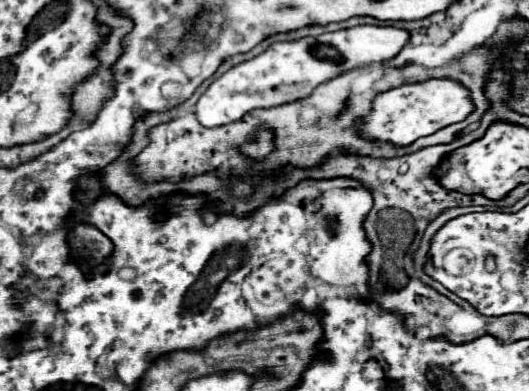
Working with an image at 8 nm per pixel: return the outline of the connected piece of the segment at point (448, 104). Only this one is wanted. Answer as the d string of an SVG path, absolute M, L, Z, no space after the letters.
M427 79L421 83L405 83L395 89L377 93L367 117L355 121L357 133L367 141L391 143L397 147L407 147L419 137L435 133L447 125L463 121L475 111L469 89L457 79Z

